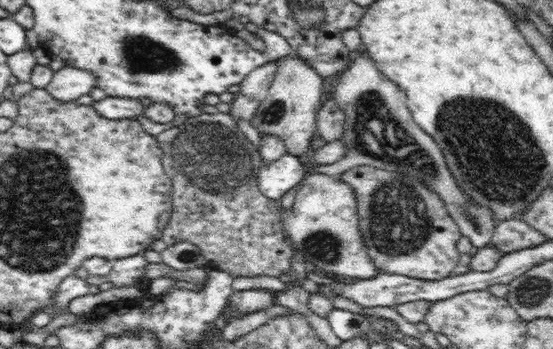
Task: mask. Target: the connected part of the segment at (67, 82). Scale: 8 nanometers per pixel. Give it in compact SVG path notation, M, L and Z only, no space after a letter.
M64 67L53 74L53 80L44 86L44 90L61 102L77 101L97 88L95 74L74 67Z

